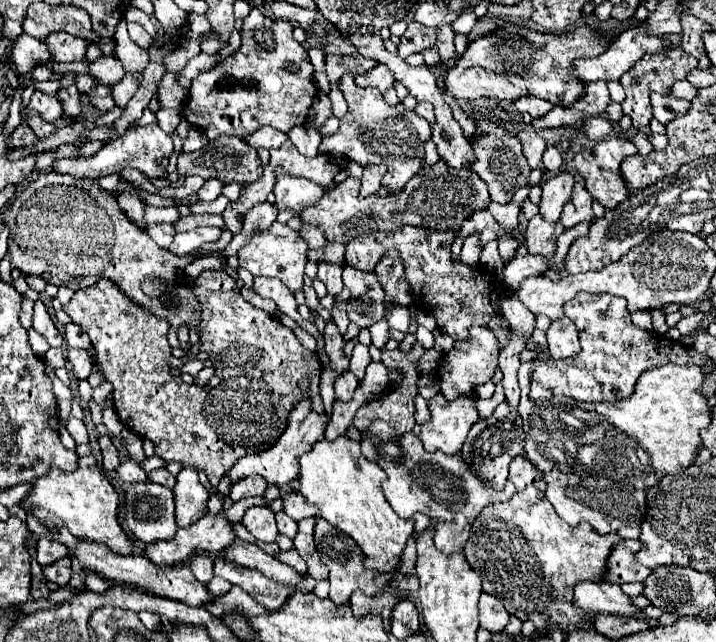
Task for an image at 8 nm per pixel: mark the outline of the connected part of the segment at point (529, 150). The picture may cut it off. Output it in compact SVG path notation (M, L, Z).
M524 131L524 133L518 133L518 139L522 141L522 147L524 147L524 155L530 163L532 169L544 169L542 167L542 153L546 149L546 141L536 133L536 131Z

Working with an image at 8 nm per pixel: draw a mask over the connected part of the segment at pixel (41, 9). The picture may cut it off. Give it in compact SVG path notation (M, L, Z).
M36 1L28 7L28 15L24 19L24 33L28 33L28 27L36 29L36 37L46 37L54 31L66 31L74 37L84 37L92 43L98 43L102 47L104 55L114 55L116 41L110 37L96 37L90 27L90 17L82 7L76 5L48 5L42 1Z

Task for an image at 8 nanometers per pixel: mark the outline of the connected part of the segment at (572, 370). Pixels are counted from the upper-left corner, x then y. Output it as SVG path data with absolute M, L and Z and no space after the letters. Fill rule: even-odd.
M578 293L572 301L564 305L564 313L568 319L574 321L574 325L580 331L582 351L572 359L538 361L532 373L532 399L550 399L552 395L566 395L576 401L590 403L612 403L618 399L626 399L632 395L638 377L644 371L658 367L660 357L662 363L670 363L674 355L684 355L682 351L686 351L684 347L676 347L674 351L674 345L680 343L674 343L662 333L642 331L634 327L626 309L626 301L620 297Z

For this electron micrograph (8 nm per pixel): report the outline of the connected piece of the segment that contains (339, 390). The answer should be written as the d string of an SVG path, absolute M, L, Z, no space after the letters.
M346 371L342 373L336 383L334 383L334 389L336 389L336 399L338 401L350 401L352 395L354 395L354 389L358 387L358 379L352 371Z

